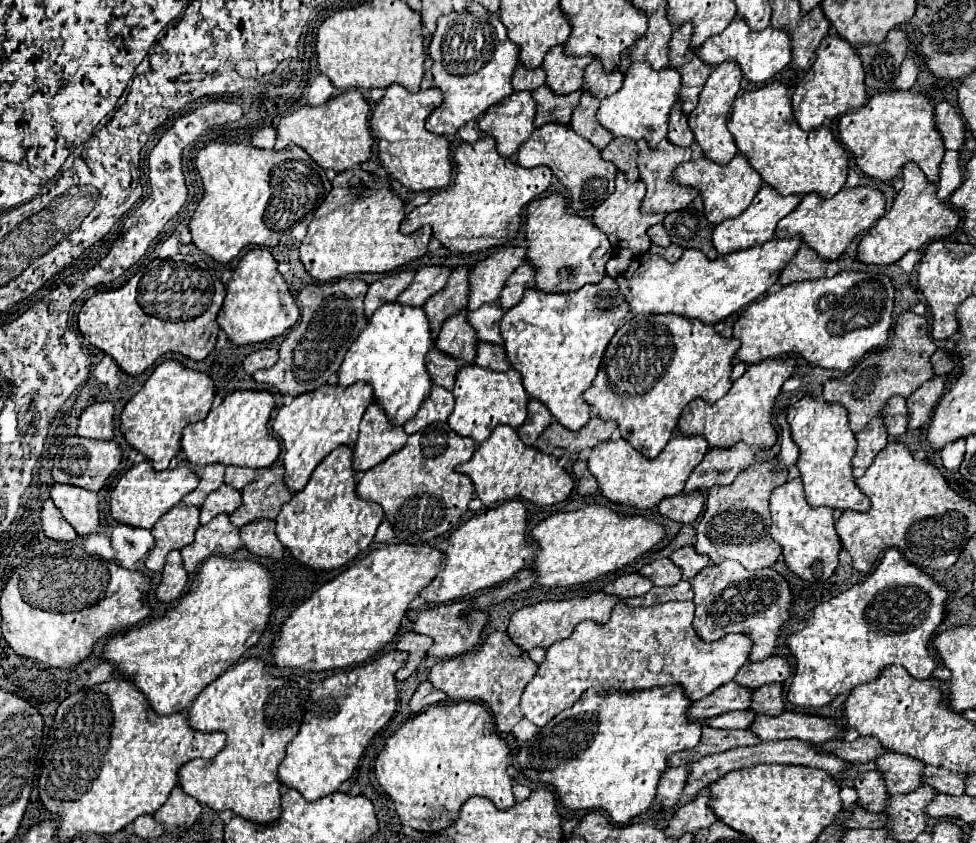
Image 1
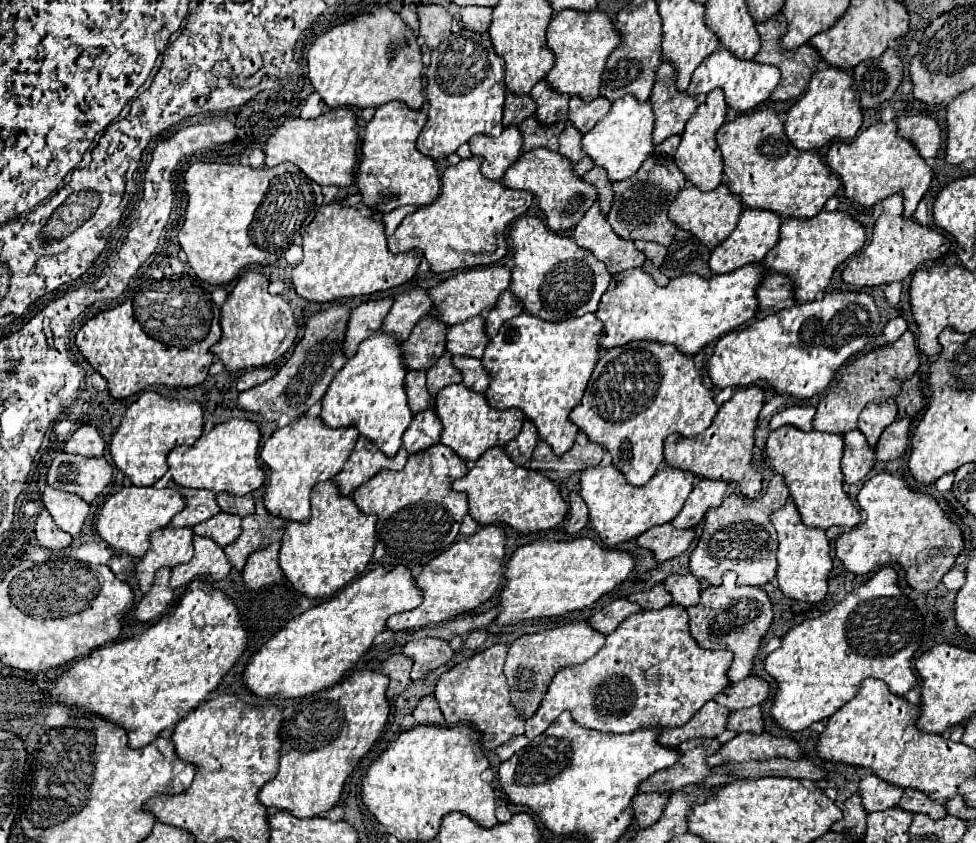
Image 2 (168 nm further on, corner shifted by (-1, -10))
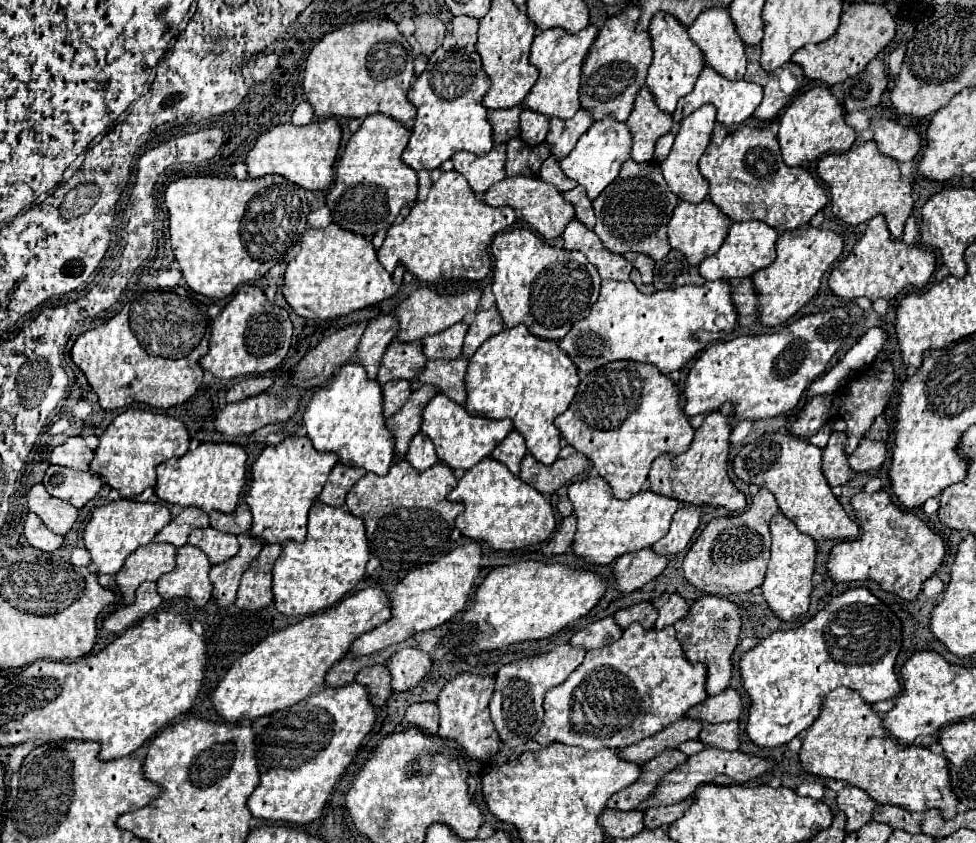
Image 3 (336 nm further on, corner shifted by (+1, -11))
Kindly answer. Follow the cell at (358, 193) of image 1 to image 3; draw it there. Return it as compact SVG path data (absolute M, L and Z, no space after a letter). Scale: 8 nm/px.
M331 223L325 229L309 227L301 239L301 251L287 265L283 295L295 313L305 319L333 319L389 299L401 287L403 273L403 265L387 273L377 259L371 239L345 231L339 223Z

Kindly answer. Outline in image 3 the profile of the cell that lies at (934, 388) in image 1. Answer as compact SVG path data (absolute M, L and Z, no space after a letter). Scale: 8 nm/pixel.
M863 439L859 449L849 457L849 465L853 471L871 471L881 467L887 457L887 441Z

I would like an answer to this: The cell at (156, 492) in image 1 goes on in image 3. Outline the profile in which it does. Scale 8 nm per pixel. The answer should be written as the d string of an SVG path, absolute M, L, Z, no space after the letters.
M117 499L103 507L97 507L91 521L85 527L85 547L91 551L91 561L99 565L99 573L117 573L125 559L145 543L151 543L153 537L171 521L169 507L165 503L149 503L135 499Z

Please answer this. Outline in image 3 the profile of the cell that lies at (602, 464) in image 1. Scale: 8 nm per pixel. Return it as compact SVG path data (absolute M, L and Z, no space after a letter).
M589 477L569 485L569 499L573 503L573 513L577 515L577 533L573 541L573 551L587 563L607 565L623 553L651 547L667 531L673 513L679 509L679 501L667 495L657 495L651 489L639 491L631 499L617 499L601 477Z

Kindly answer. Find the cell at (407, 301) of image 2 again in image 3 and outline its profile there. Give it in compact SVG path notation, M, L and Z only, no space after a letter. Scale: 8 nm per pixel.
M383 313L369 321L363 339L357 347L357 353L351 357L351 361L359 361L367 367L367 375L377 377L377 371L381 367L381 359L389 347L389 343L399 333L399 321L393 313Z

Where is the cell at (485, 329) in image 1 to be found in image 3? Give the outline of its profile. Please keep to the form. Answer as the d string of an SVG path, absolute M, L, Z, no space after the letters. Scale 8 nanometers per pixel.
M455 323L453 327L423 339L423 351L429 359L457 359L463 355L463 339L467 335L467 323Z

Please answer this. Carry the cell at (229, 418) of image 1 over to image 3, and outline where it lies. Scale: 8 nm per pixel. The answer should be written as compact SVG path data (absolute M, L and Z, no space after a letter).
M207 441L207 443L201 443L197 449L187 451L179 459L165 459L163 463L159 463L155 493L165 503L179 503L183 507L195 505L207 513L211 513L213 509L223 511L223 513L233 513L237 509L237 503L239 503L243 491L245 491L245 485L247 485L247 451L245 451L245 447L241 447L237 443Z

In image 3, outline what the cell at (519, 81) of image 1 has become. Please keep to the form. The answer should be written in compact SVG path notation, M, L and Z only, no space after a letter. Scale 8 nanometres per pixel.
M511 107L511 109L491 109L489 111L489 119L491 119L491 127L493 127L493 141L495 145L499 143L507 143L511 137L521 133L519 127L519 115L521 115L521 107Z

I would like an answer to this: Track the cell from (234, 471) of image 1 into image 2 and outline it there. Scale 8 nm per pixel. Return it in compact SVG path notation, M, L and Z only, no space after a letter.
M221 492L221 494L217 494L217 504L219 504L219 508L223 512L237 514L241 518L253 514L253 510L255 510L255 500L253 500L251 494L247 494L247 496L231 496L231 494Z

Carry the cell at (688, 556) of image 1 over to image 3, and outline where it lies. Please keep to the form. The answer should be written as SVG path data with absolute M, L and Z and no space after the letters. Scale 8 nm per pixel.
M679 593L661 595L661 597L653 599L653 605L655 605L655 609L659 609L659 617L655 621L655 627L659 627L659 629L673 625L677 619L683 619L689 613L689 603Z

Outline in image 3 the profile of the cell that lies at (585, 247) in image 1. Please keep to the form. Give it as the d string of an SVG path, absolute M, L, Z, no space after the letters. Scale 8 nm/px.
M527 227L495 235L491 253L495 259L491 289L507 327L523 323L533 335L541 335L543 339L563 339L577 321L591 313L591 307L599 297L601 277L583 253L555 249Z

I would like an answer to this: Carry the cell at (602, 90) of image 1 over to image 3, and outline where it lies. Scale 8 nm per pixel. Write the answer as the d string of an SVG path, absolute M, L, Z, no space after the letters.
M579 109L571 119L551 119L551 129L547 135L547 143L551 143L551 151L557 159L563 159L577 143L577 139L593 125L593 115L587 109Z

